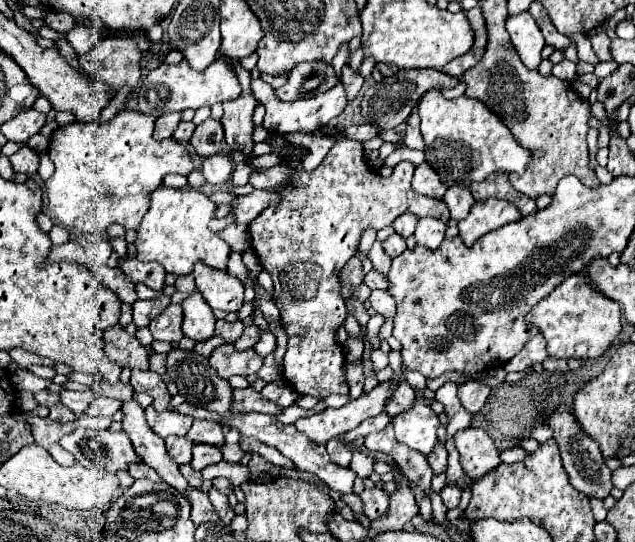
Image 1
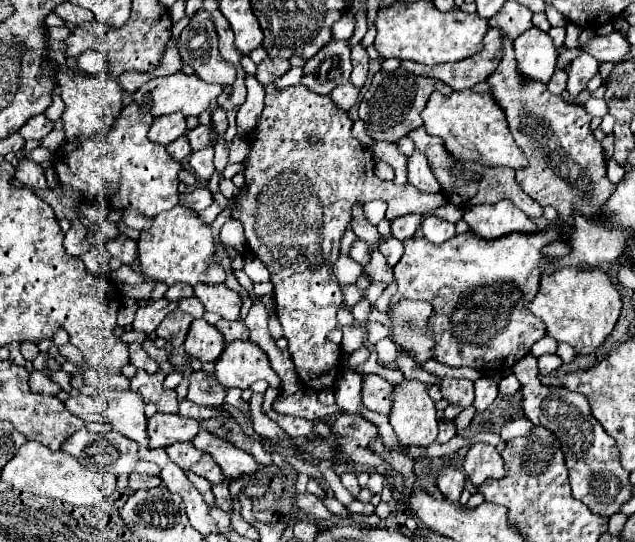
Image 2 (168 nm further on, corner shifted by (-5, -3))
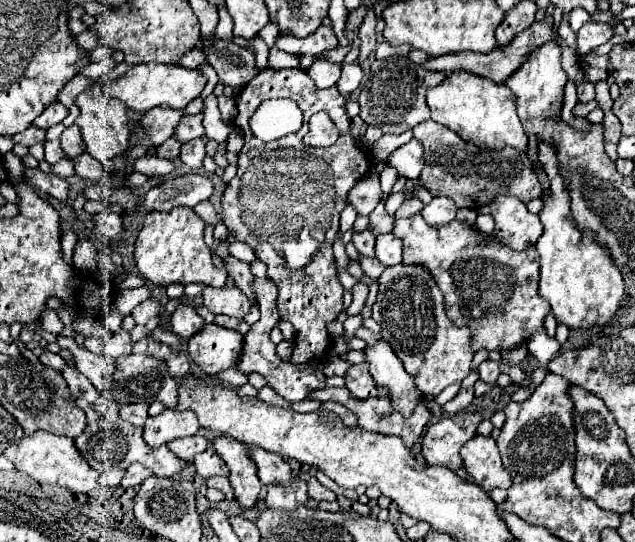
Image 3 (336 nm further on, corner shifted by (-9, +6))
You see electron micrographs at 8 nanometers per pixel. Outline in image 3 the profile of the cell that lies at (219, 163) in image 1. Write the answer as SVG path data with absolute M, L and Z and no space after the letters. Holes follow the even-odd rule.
M196 138L192 142L184 142L180 146L180 160L190 166L190 168L202 168L202 160L204 160L204 154L206 154L206 148L204 148L204 140L202 138Z

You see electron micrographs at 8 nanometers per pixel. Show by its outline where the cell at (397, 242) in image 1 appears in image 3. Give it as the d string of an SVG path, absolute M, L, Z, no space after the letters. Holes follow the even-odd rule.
M380 234L376 240L376 258L384 266L394 266L402 262L402 240L394 234Z

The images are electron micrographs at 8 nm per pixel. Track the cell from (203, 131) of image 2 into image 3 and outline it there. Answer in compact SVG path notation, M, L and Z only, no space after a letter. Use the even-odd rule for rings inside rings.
M194 114L194 116L184 116L184 120L180 120L180 124L176 126L174 138L182 140L182 142L190 142L194 138L202 138L204 136L204 126L202 126L202 118L204 114Z

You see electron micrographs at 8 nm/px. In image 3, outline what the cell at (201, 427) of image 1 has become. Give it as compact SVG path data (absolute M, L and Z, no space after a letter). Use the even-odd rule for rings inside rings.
M224 436L214 438L212 446L230 468L228 478L234 490L234 500L242 508L252 508L260 500L262 482L256 474L256 464L248 458L248 446Z

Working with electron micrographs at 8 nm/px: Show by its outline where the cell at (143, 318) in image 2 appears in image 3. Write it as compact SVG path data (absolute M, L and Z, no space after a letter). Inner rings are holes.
M146 300L132 310L132 318L136 320L136 324L146 326L148 330L154 330L158 326L158 310L160 310L160 304L156 300Z

